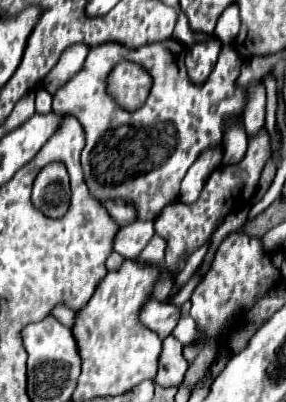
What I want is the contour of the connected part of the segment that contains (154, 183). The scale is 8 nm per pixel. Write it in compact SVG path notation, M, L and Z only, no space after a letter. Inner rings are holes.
M170 38L130 50L118 42L90 48L82 70L56 90L52 110L58 116L72 114L86 132L82 170L90 194L100 200L126 200L136 210L136 220L154 220L160 210L178 198L180 182L198 154L222 142L224 120L242 114L246 94L236 86L242 58L232 46L222 46L216 68L204 84L192 84L184 66L186 48ZM123 60L136 62L152 74L152 90L146 104L134 112L122 110L104 88L108 72Z

